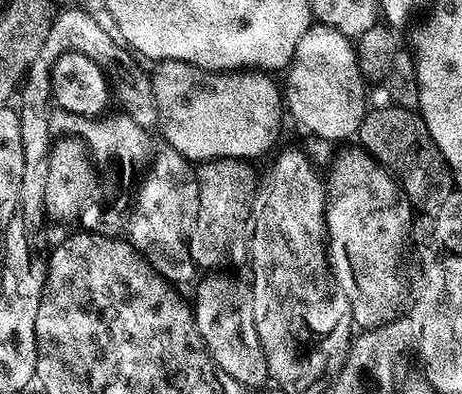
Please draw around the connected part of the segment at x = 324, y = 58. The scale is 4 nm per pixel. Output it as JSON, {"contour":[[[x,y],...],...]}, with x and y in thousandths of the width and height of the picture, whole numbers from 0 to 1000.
{"contour":[[[673,61],[671,74],[658,79],[658,99],[641,109],[636,147],[615,193],[617,274],[626,294],[630,287],[665,327],[660,335],[669,345],[749,363],[755,348],[760,355],[773,340],[797,284],[797,216],[775,168],[771,114],[760,96],[736,89],[736,79],[708,63]]]}

